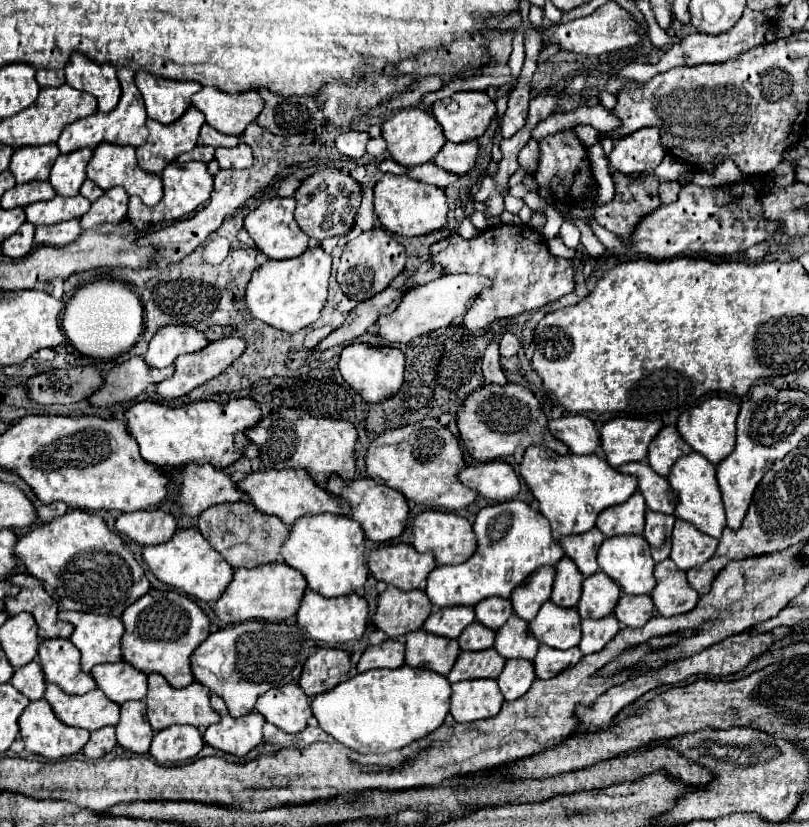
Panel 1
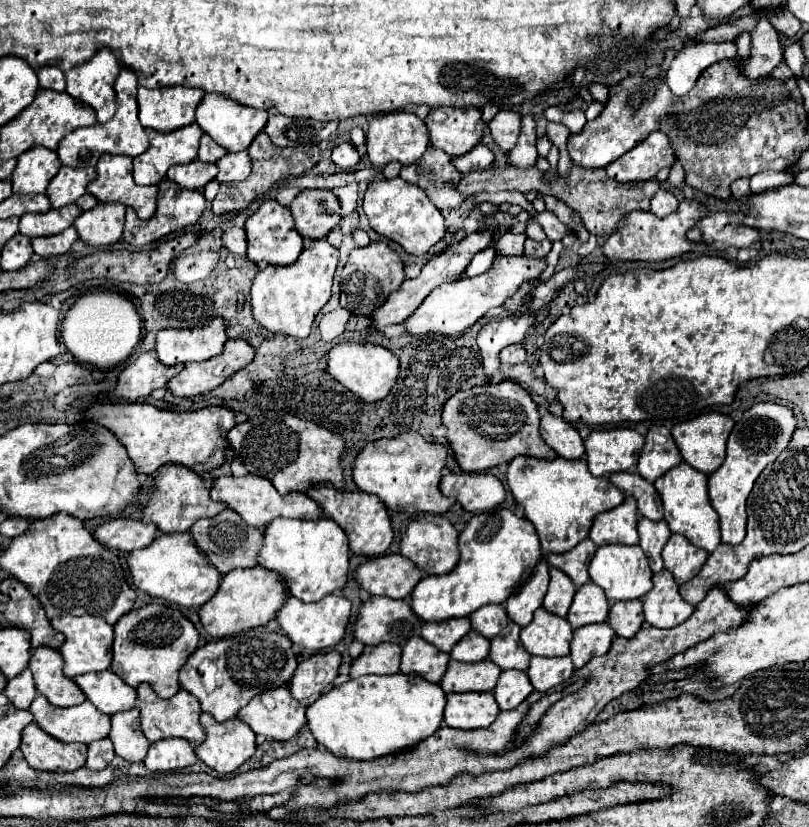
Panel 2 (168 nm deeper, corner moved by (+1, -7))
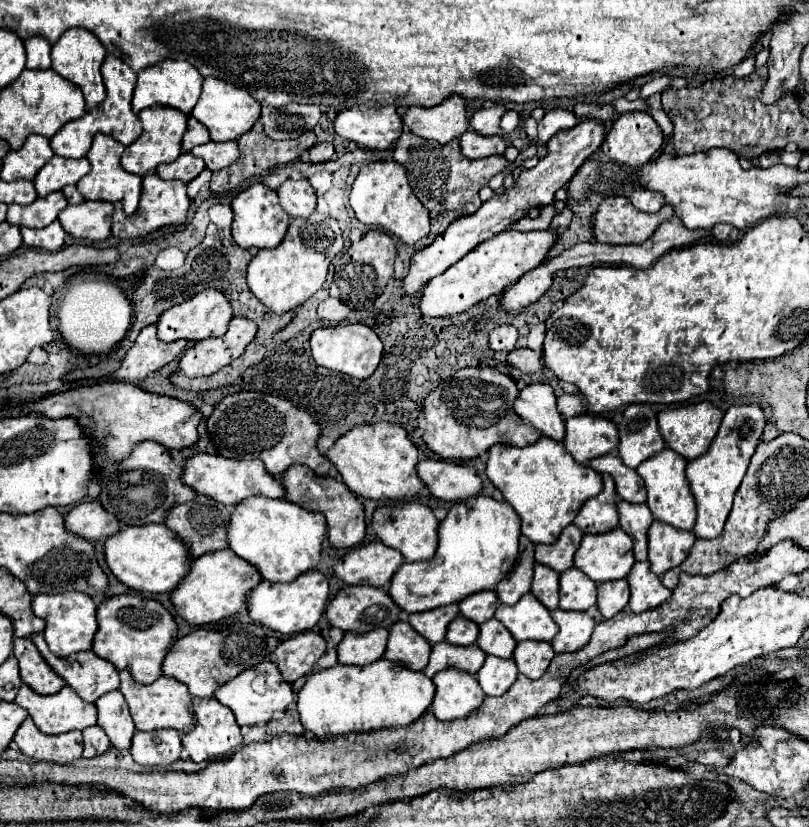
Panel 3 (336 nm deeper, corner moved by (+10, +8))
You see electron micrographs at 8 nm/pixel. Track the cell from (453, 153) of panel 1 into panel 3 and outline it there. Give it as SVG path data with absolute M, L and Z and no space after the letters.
M468 128L460 138L460 152L472 160L494 156L494 154L504 154L506 146L508 142L502 140L500 136L482 136L472 128Z

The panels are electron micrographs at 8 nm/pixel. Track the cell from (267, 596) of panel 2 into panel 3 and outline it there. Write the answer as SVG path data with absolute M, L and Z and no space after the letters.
M232 550L210 552L192 562L192 568L184 582L172 592L172 604L178 614L192 626L204 626L218 622L226 616L234 616L248 606L248 594L262 582L260 572L236 556Z

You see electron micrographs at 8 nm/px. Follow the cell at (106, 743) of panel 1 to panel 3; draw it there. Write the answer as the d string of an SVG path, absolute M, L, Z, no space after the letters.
M90 726L82 734L84 734L84 752L82 752L84 758L94 758L98 754L104 754L110 748L110 740L102 728Z

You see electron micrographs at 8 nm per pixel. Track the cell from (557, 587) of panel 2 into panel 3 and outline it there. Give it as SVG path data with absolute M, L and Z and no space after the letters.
M536 564L534 580L532 580L532 594L548 608L558 608L558 578L560 574L544 564Z

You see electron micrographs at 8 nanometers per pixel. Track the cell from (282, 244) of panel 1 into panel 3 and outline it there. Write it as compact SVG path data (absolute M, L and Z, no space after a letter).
M252 184L244 192L240 192L232 200L232 210L234 210L234 224L232 224L232 236L234 242L240 248L276 248L288 230L288 214L278 202L278 194L270 190L264 184Z

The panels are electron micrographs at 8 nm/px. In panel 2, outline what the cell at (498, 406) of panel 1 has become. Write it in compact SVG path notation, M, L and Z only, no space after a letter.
M513 381L497 385L487 383L453 395L441 413L441 423L447 427L447 443L461 471L481 473L499 463L509 463L515 455L555 459L557 453L547 447L539 435L539 411L531 395Z

